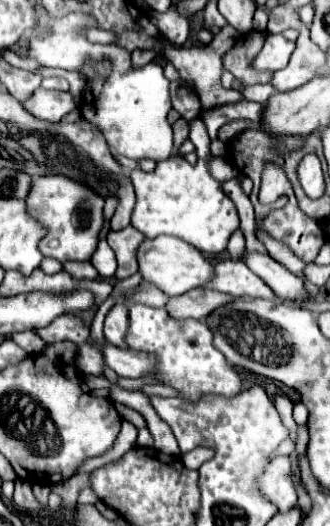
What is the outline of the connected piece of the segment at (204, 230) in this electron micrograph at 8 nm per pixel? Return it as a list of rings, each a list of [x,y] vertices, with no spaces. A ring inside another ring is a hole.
[[[197,117],[189,121],[188,138],[195,145],[197,165],[189,165],[183,157],[169,157],[159,161],[153,173],[141,169],[131,171],[137,193],[131,225],[149,239],[157,235],[175,235],[205,255],[217,255],[227,249],[231,233],[239,229],[239,215],[233,201],[221,191],[221,183],[207,171],[205,159],[209,157],[209,135]]]

